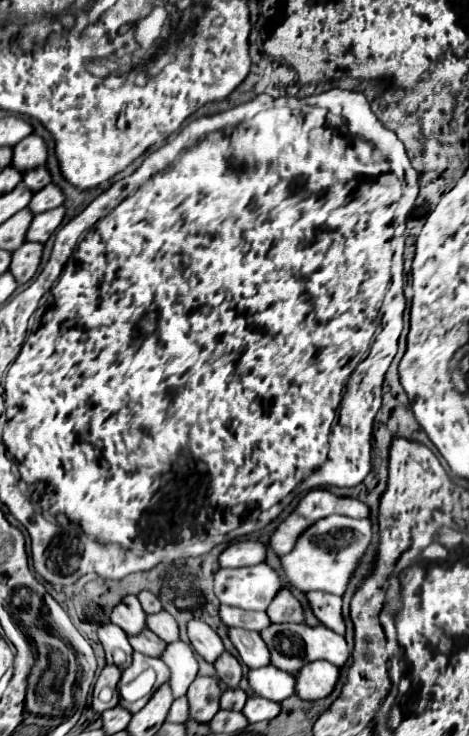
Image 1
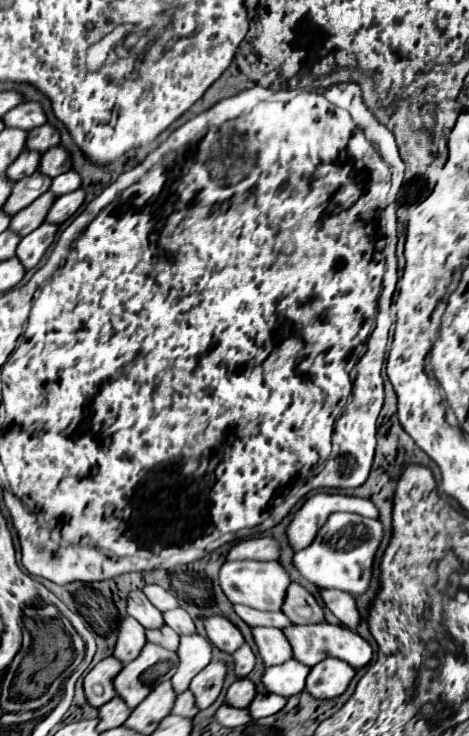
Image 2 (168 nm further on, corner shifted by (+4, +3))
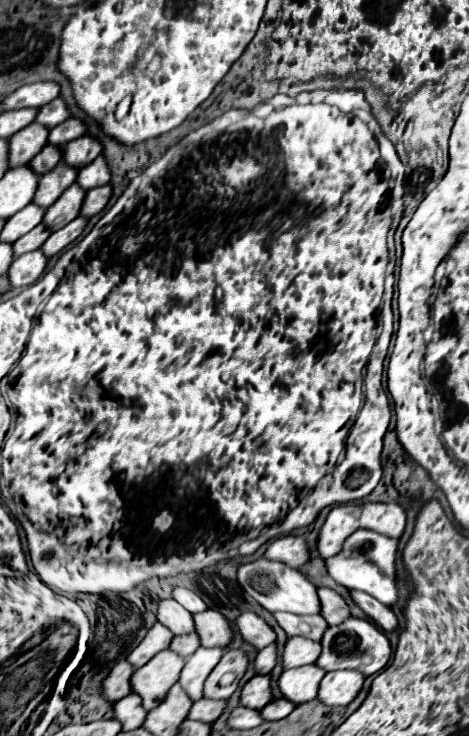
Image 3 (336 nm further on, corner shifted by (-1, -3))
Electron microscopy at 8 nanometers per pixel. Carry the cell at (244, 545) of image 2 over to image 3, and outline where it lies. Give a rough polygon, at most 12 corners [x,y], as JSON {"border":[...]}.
{"border":[[304,537],[272,541],[264,557],[302,567],[310,559]]}

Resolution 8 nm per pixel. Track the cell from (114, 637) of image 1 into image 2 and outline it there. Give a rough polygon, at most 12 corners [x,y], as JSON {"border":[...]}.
{"border":[[125,617],[113,657],[131,663],[145,643],[145,629]]}

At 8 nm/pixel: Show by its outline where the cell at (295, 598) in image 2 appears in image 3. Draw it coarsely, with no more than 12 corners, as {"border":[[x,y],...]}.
{"border":[[320,587],[322,615],[330,625],[350,617],[348,597]]}

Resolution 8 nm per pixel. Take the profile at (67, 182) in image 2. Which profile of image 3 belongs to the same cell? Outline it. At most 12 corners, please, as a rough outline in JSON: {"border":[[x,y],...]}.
{"border":[[104,155],[82,167],[78,183],[84,189],[110,181],[110,165]]}

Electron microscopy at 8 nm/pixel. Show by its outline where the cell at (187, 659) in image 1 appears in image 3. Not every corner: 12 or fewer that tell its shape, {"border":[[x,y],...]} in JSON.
{"border":[[200,647],[188,657],[178,683],[192,701],[204,697],[204,681],[222,649]]}

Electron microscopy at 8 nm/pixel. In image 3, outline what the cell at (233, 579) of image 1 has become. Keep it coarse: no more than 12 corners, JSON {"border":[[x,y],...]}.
{"border":[[258,559],[238,583],[268,611],[320,613],[318,587],[298,569]]}

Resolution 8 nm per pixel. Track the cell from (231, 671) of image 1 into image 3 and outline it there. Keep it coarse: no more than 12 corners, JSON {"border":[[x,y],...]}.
{"border":[[276,643],[260,649],[254,661],[256,673],[276,667]]}

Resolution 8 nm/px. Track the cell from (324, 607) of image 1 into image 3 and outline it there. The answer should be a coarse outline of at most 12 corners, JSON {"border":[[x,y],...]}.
{"border":[[352,591],[350,599],[384,631],[398,627],[390,605],[364,591]]}

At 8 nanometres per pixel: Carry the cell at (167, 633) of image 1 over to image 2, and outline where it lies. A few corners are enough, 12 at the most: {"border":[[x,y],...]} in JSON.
{"border":[[183,609],[165,611],[163,621],[177,635],[195,633]]}

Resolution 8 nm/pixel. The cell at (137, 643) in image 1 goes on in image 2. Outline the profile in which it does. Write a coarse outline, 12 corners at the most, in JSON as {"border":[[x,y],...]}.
{"border":[[167,627],[147,631],[147,643],[169,651],[179,645],[179,635]]}

